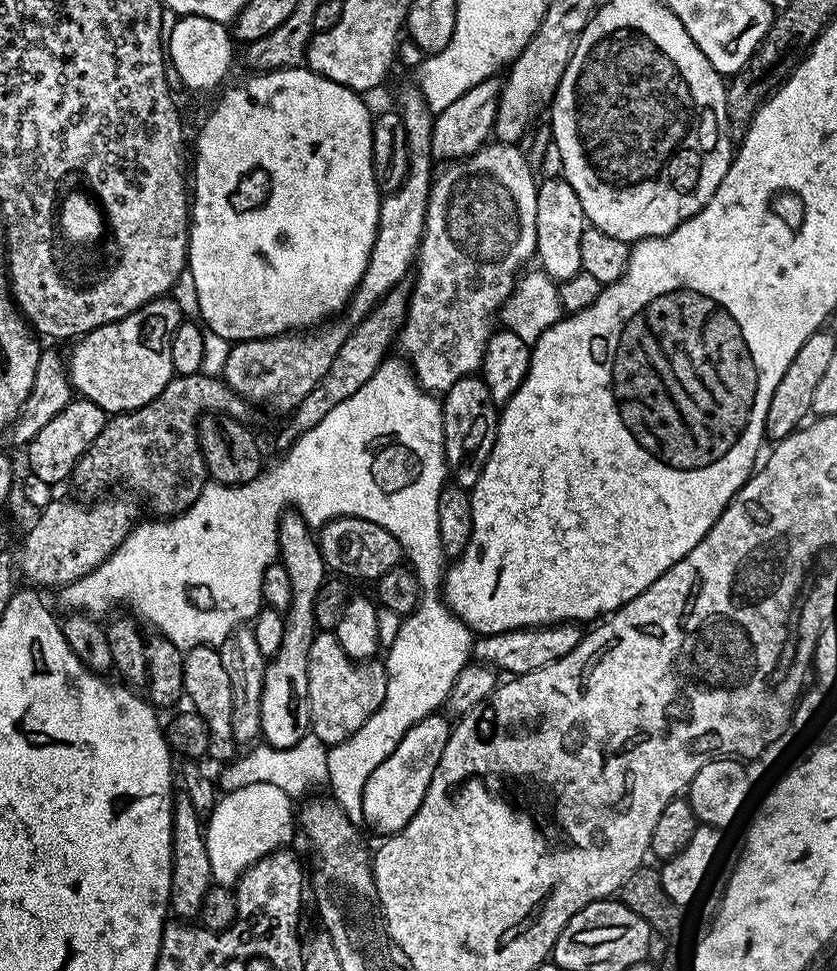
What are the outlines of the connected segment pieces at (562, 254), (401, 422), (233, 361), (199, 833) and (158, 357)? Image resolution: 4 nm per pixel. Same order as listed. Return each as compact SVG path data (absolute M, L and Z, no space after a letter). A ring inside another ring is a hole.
M563 178L539 181L536 190L536 254L539 267L557 282L566 281L581 271L580 239L586 221L578 194Z
M388 358L384 360L368 382L362 385L356 393L351 394L345 401L340 402L338 406L330 410L326 414L326 418L322 419L322 422L314 426L310 431L302 434L291 449L283 453L280 459L282 459L280 465L273 472L265 471L263 475L253 480L250 484L230 485L209 482L204 485L199 498L188 509L181 512L180 515L164 518L156 522L160 524L137 523L132 533L125 538L122 546L118 546L118 550L112 556L106 558L90 574L78 578L73 584L64 585L63 588L59 589L58 596L60 596L61 606L68 608L64 610L75 610L80 614L108 612L111 610L112 604L129 604L132 607L130 612L133 617L139 618L141 621L149 620L149 622L144 622L147 622L161 636L166 637L170 642L174 642L174 646L178 646L182 650L199 648L201 646L219 646L223 644L226 637L232 635L245 622L255 621L256 615L260 613L262 607L262 582L264 581L266 570L277 559L280 551L280 518L289 506L294 506L295 511L300 513L302 519L308 524L309 529L312 530L320 530L329 520L338 519L341 516L357 516L360 519L369 519L370 522L376 522L378 526L385 527L401 543L403 555L416 573L421 593L420 601L416 603L416 609L399 621L400 629L397 630L396 637L393 638L392 645L388 648L388 660L385 659L383 661L384 670L388 674L386 698L380 703L378 710L374 710L374 714L370 714L368 721L354 735L328 748L328 781L326 784L328 788L332 787L332 792L330 792L331 799L339 804L340 809L348 815L352 824L360 826L364 824L362 794L366 790L366 782L370 782L370 774L374 774L374 770L378 770L378 766L382 766L382 762L386 762L386 758L390 758L390 754L394 754L394 746L398 746L398 742L402 742L402 738L406 734L406 730L410 730L410 726L414 726L422 718L433 715L437 710L445 707L445 700L451 687L454 686L459 672L469 663L470 653L474 648L474 633L472 629L467 628L450 611L442 599L441 592L441 581L443 581L446 571L446 557L444 555L444 547L442 546L442 538L438 538L438 498L440 497L440 491L446 486L444 410L441 401L433 393L425 392L416 383L414 373L407 363L401 362L399 364L398 361Z
M409 82L398 94L397 111L403 122L407 144L408 173L401 188L387 193L379 210L379 230L371 258L363 272L360 284L352 293L344 311L327 322L321 322L303 332L293 330L282 336L267 336L261 340L236 342L227 349L222 360L222 379L252 406L265 404L284 414L291 413L322 381L330 369L339 347L358 323L373 310L379 300L393 287L399 285L413 265L424 232L425 212L434 175L432 154L432 121L424 95L419 85Z
M177 791L172 802L172 894L170 908L173 913L177 912L180 915L177 917L184 922L192 922L199 917L202 902L206 898L209 888L213 887L214 884L209 855L204 845L204 836L205 825L202 823L201 813L194 810L187 791Z
M161 298L143 304L137 312L132 312L121 320L115 320L112 324L104 324L73 343L76 345L73 346L72 353L66 356L66 371L73 389L83 399L94 402L106 414L119 414L146 406L154 398L158 398L158 394L162 394L162 390L171 382L174 375L170 342L182 323L180 304L172 299Z

